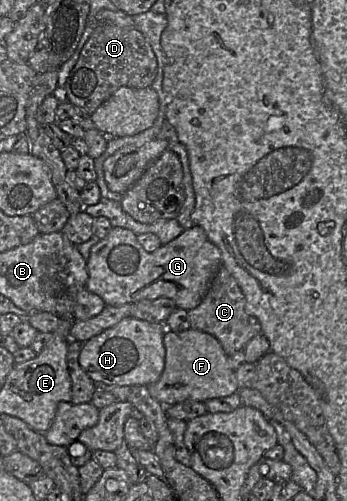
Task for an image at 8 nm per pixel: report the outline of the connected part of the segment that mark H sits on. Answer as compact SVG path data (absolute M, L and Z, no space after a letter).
M126 317L83 343L79 363L94 383L134 386L156 383L165 367L164 323Z

